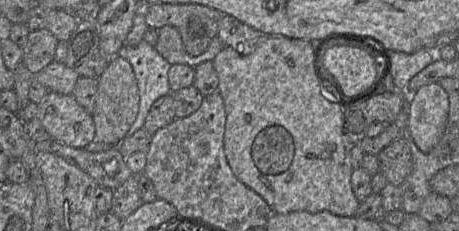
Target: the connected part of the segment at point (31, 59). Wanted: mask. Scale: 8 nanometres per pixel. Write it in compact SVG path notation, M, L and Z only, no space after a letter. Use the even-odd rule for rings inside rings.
M47 29L28 32L21 46L21 61L32 75L54 61L57 43L58 40Z

